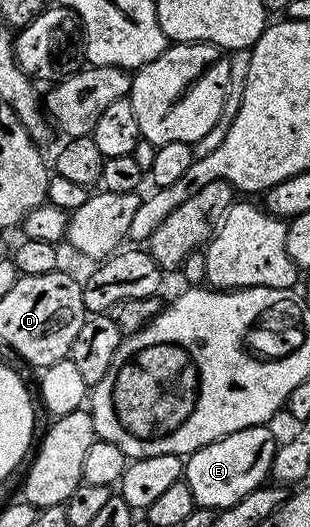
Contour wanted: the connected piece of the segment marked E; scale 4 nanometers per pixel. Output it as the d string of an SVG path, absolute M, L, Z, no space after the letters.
M270 426L246 427L237 433L229 433L193 454L186 456L183 479L193 489L196 507L222 509L237 505L241 497L253 493L253 489L268 482L277 450L277 438Z

